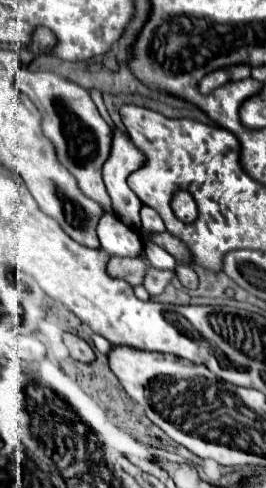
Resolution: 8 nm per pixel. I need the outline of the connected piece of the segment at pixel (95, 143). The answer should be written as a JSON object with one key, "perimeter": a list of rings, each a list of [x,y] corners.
{"perimeter":[[[20,67],[16,75],[16,87],[30,97],[30,101],[42,111],[44,135],[54,143],[60,163],[76,177],[82,193],[98,201],[106,211],[112,211],[110,197],[102,181],[102,165],[110,155],[112,129],[100,117],[96,105],[92,103],[88,91],[78,83],[60,77],[52,71],[32,73],[28,67]]]}

